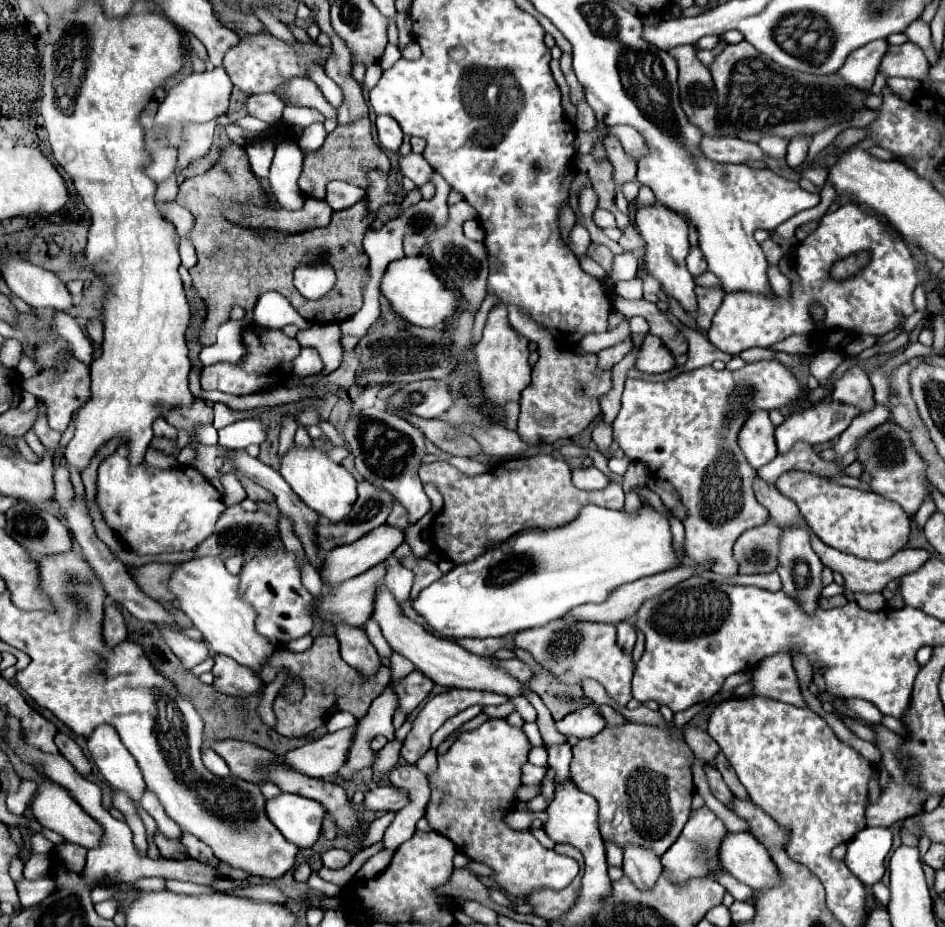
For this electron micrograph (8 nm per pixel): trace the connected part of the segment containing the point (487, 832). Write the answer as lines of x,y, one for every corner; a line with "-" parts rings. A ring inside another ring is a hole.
487,720
475,730
463,732
457,736
457,740
451,744
451,748
445,754
437,756
437,770
427,776
431,798
425,808
425,818
437,834
447,836
467,858
487,864
493,874
491,878
499,888
503,888
513,898
527,898
529,892
551,888
551,890
563,890
569,886
569,882
577,876
579,866
573,858
561,856
555,850
547,850
539,844
539,840
531,834
531,830
511,830
505,822
505,816
509,814
509,808
513,808
517,796
515,792
521,786
521,766
527,762
527,754
531,750
531,744
527,742
527,736
521,728
509,726
507,720

